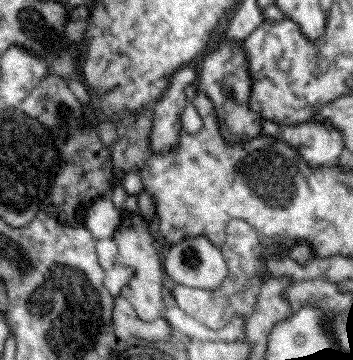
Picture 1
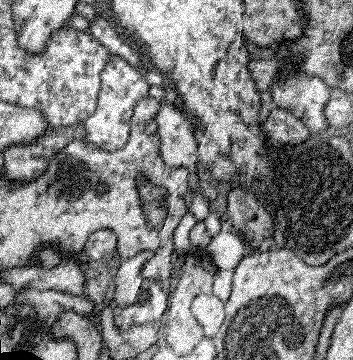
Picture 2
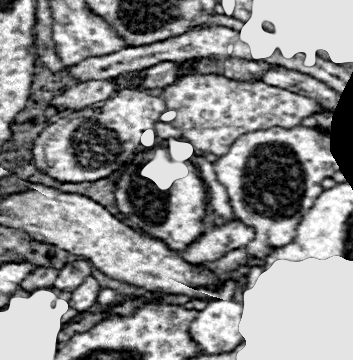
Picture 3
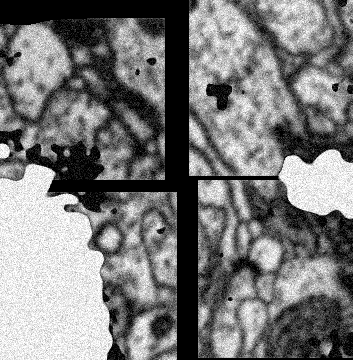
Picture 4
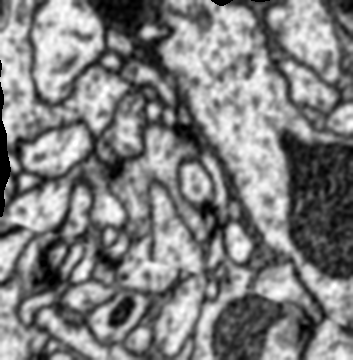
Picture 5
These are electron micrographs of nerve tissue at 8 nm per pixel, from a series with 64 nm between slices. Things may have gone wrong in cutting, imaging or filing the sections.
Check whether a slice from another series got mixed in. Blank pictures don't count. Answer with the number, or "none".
3

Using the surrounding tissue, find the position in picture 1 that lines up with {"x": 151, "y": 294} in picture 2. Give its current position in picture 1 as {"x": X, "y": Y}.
{"x": 182, "y": 260}

